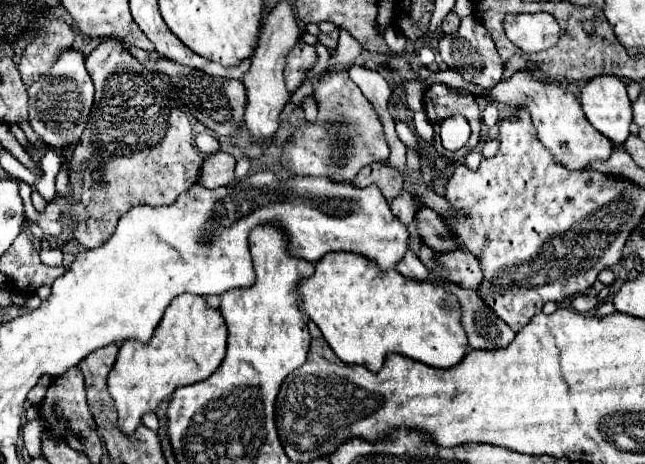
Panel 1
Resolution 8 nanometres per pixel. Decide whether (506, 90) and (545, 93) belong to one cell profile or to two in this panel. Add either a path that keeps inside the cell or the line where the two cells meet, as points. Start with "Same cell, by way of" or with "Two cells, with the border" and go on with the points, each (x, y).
Same cell, by way of (541, 90)

